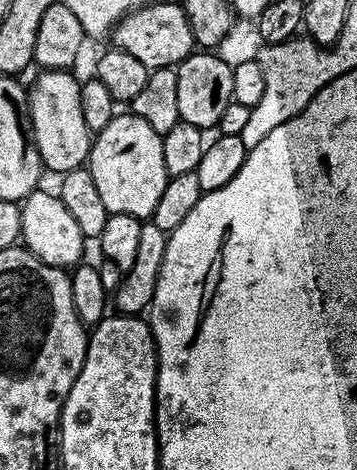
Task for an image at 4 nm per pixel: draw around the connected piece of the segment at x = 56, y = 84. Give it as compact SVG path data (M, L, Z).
M69 70L37 72L34 84L28 87L28 114L30 130L34 132L34 144L47 172L65 173L83 166L90 157L92 133L84 125L84 112L80 110L82 83Z

